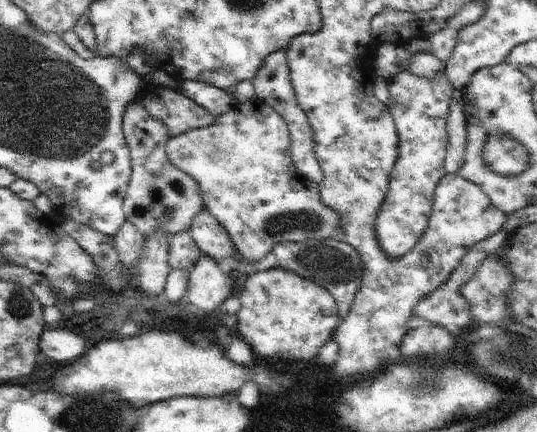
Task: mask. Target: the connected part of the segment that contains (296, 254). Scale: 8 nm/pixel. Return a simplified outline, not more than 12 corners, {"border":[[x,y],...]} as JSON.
{"border":[[339,238],[273,246],[273,266],[326,288],[345,320],[361,256]]}

